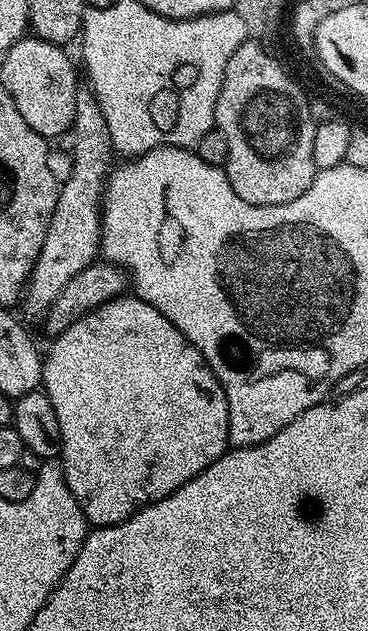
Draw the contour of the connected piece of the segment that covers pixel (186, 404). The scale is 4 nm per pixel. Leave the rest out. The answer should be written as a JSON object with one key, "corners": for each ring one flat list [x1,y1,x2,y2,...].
{"corners":[[122,294,113,300,108,300,103,306,88,312,83,318,79,318,67,330,63,330,52,341,53,344,43,356,41,366,41,382,47,398,51,398,51,406,55,406,55,415,59,418,59,434,61,435,61,454,59,463,67,486,71,494,75,494,75,502,83,510,86,520,93,526,106,524,118,524,134,516,140,508,146,508,148,504,159,502,170,496,179,486,183,486,191,478,205,472,211,462,218,460,230,447,229,443,229,407,227,406,227,394,223,386,217,380,216,374,209,369,209,363,203,358,191,342,175,327,155,306,143,302,136,294]]}

